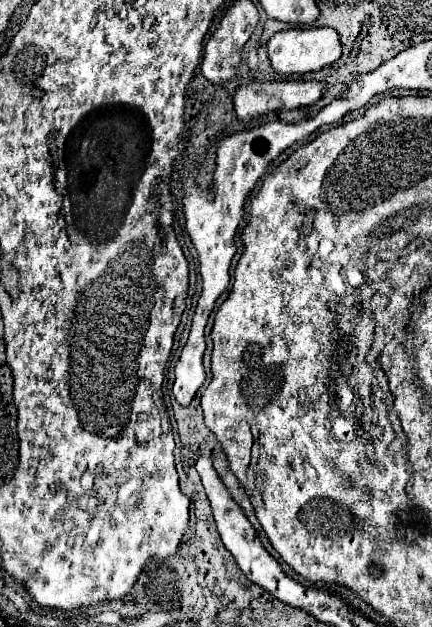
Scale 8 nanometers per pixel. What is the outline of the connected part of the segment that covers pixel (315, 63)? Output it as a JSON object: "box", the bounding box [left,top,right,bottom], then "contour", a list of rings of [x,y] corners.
{"box":[268,27,342,75],"contour":[[[308,27],[308,29],[286,29],[278,31],[268,41],[268,55],[272,69],[282,75],[292,73],[310,73],[316,69],[322,69],[326,65],[332,65],[338,61],[342,53],[340,47],[340,35],[332,27]]]}

